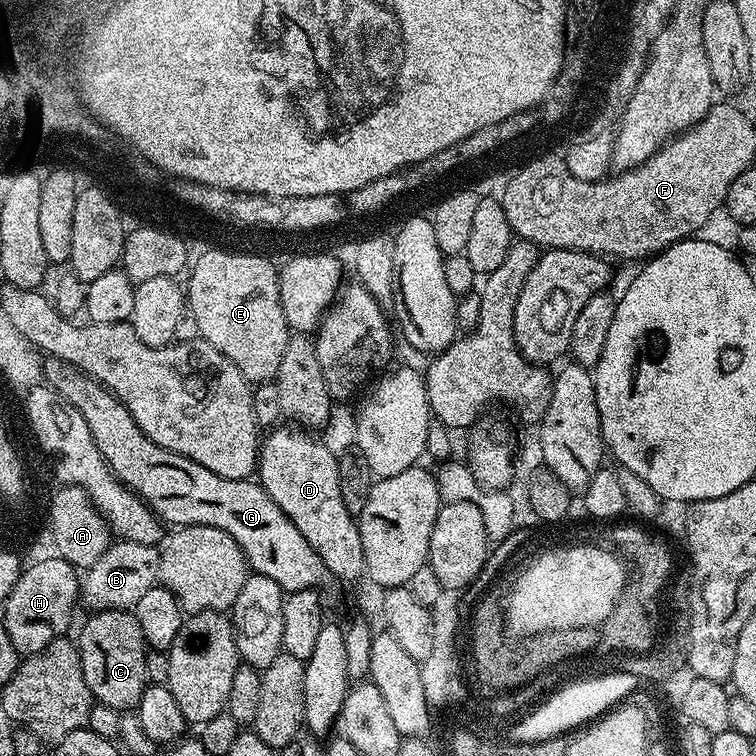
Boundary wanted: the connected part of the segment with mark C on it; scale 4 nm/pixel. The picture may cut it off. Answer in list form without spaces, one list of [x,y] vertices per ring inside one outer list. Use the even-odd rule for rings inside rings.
[[[102,608],[91,613],[92,616],[84,624],[80,632],[78,647],[80,650],[80,665],[86,678],[86,686],[90,686],[92,698],[96,704],[105,704],[120,713],[127,713],[139,704],[142,694],[148,689],[146,674],[146,654],[150,651],[144,642],[142,626],[138,626],[135,611],[123,608]]]

